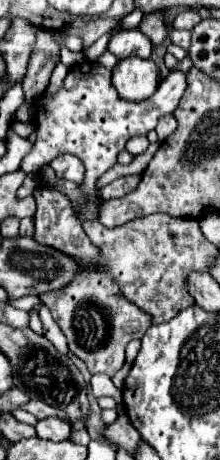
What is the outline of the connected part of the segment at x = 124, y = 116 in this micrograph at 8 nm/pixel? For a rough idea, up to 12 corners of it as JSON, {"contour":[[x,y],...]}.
{"contour":[[85,60],[37,104],[26,174],[57,154],[85,164],[77,218],[97,220],[97,180],[133,136],[171,114],[185,72],[123,102]]}

